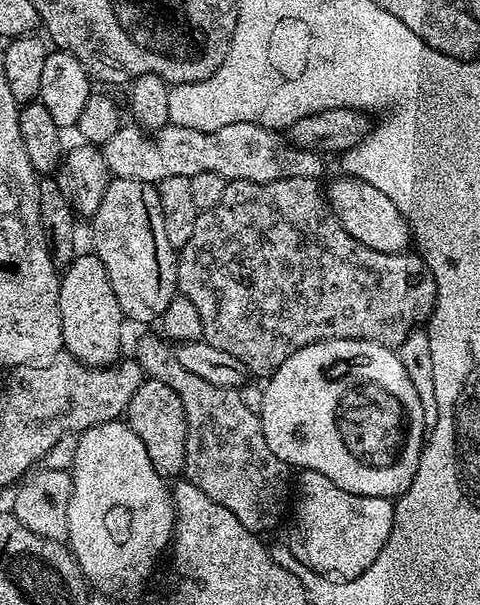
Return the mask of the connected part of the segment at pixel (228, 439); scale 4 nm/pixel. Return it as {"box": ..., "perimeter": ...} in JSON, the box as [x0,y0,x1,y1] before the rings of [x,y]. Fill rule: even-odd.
{"box":[133,335,293,534],"perimeter":[[[162,335],[141,337],[135,344],[133,359],[141,366],[144,377],[165,382],[181,398],[181,406],[185,406],[185,479],[193,482],[197,490],[209,494],[213,502],[221,502],[250,532],[264,534],[277,527],[293,496],[293,472],[269,450],[260,413],[249,410],[241,402],[238,390],[213,386],[213,382],[189,374],[177,362],[172,345]]]}

